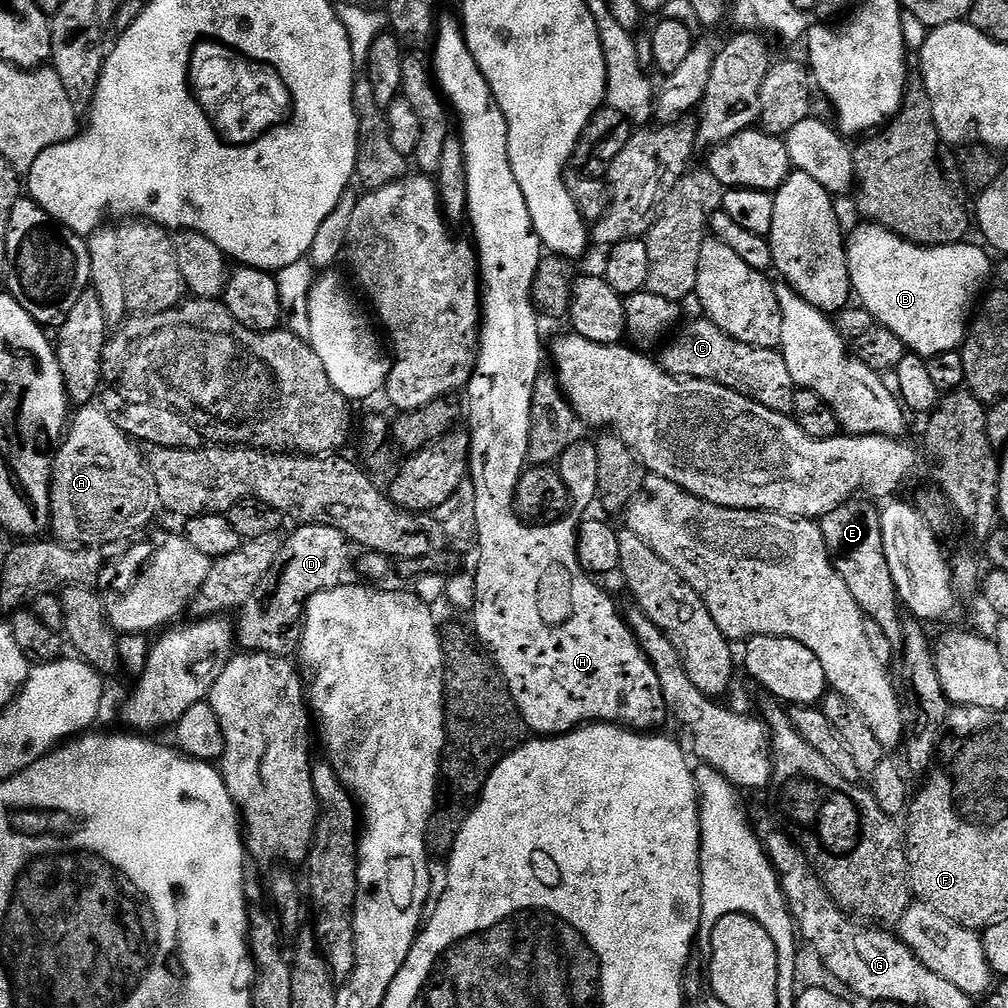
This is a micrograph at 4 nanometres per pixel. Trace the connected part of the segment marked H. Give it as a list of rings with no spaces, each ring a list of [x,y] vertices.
[[[452,16],[439,17],[431,52],[430,72],[435,87],[450,105],[455,119],[456,116],[460,119],[458,135],[464,147],[468,183],[466,211],[472,223],[471,239],[478,253],[482,285],[480,349],[476,351],[476,369],[466,389],[467,427],[470,429],[468,476],[473,482],[476,519],[474,544],[476,540],[480,547],[480,561],[474,567],[476,606],[470,613],[475,639],[511,690],[523,727],[527,731],[529,728],[537,737],[560,736],[581,724],[593,722],[619,724],[633,730],[659,729],[656,727],[670,716],[660,679],[641,651],[622,612],[620,616],[611,594],[603,592],[596,585],[599,583],[580,564],[576,553],[577,521],[561,518],[533,526],[521,520],[515,509],[516,487],[522,471],[520,460],[528,460],[528,422],[532,415],[530,386],[542,374],[543,368],[540,367],[544,360],[546,364],[546,344],[540,341],[542,320],[532,297],[532,283],[542,257],[542,245],[534,230],[522,186],[518,186],[518,178],[514,178],[514,170],[510,166],[506,118],[482,70],[478,70],[474,54],[470,54],[464,29],[457,17],[456,20]]]

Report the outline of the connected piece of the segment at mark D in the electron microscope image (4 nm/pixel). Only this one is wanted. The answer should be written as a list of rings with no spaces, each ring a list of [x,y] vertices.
[[[300,524],[293,528],[296,529],[289,534],[288,540],[286,536],[281,543],[278,558],[274,558],[274,566],[270,566],[270,574],[266,574],[266,578],[258,582],[258,590],[254,590],[254,594],[250,594],[243,608],[239,609],[240,621],[237,619],[234,624],[234,640],[245,652],[295,657],[300,646],[304,607],[308,605],[308,600],[314,598],[314,594],[337,588],[345,579],[344,571],[350,568],[350,541],[342,534],[342,530],[334,530],[334,526],[321,524]]]

